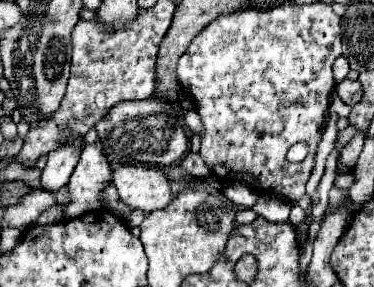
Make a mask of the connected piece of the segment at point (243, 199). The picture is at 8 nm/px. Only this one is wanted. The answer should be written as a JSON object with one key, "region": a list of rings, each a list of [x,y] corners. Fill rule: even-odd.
{"region":[[[238,182],[228,184],[228,186],[224,188],[224,196],[226,196],[228,200],[232,200],[234,204],[244,206],[244,208],[252,208],[252,206],[256,204],[256,200],[258,200],[258,194],[256,194],[254,190],[250,190],[250,188],[246,188],[246,186],[240,186]]]}

